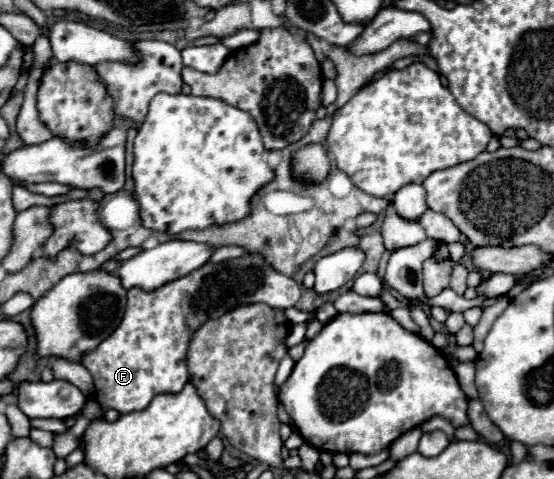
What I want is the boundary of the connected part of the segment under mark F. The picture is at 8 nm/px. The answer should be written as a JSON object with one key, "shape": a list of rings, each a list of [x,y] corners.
{"shape":[[[243,254],[241,258],[217,264],[207,262],[191,274],[151,292],[131,288],[119,328],[79,360],[93,376],[95,400],[101,406],[101,414],[109,408],[129,414],[147,408],[157,394],[179,392],[189,380],[185,360],[189,340],[205,320],[223,316],[241,304],[267,304],[285,310],[295,306],[299,296],[299,284],[277,272],[261,254]]]}

